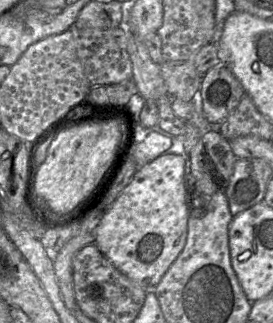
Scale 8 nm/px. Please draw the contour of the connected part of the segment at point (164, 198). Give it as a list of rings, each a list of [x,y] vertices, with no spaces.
[[[164,153],[140,167],[109,210],[102,217],[94,244],[123,274],[154,292],[155,286],[178,257],[187,237],[188,205],[185,187],[185,157]]]

